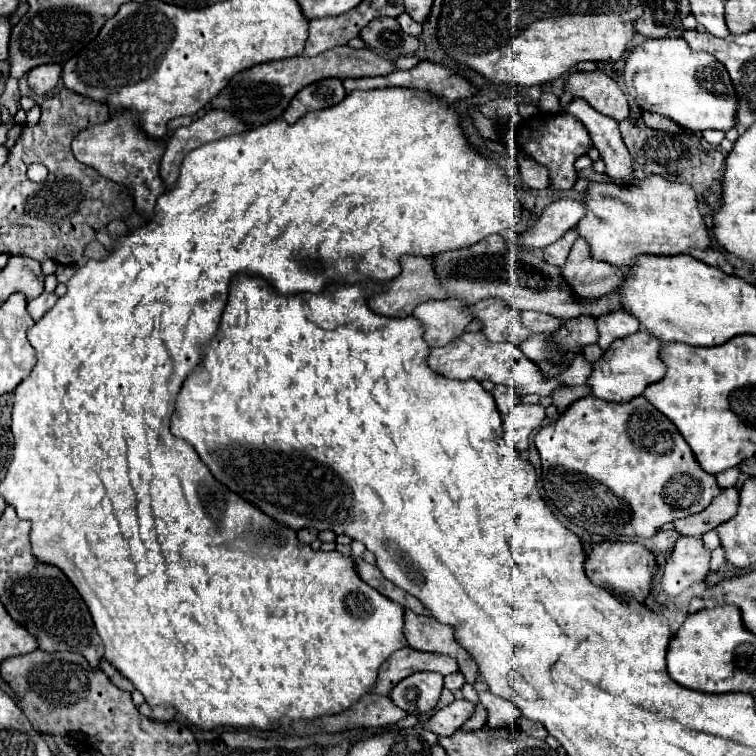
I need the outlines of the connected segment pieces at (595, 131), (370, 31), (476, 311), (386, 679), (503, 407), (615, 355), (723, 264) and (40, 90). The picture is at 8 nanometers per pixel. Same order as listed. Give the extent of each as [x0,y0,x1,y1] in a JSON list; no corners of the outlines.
[[566,100,632,182],[360,16,418,56],[470,300,532,346],[372,646,460,694],[492,386,520,418],[588,330,666,404],[692,248,732,274],[28,64,62,96]]

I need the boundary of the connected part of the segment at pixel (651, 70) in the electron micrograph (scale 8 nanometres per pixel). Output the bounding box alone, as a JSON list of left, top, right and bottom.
[624,38,736,132]

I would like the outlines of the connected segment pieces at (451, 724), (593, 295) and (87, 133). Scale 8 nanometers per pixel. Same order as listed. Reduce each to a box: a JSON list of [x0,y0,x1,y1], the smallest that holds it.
[[424,700,476,736],[560,238,624,304],[72,112,164,216]]

